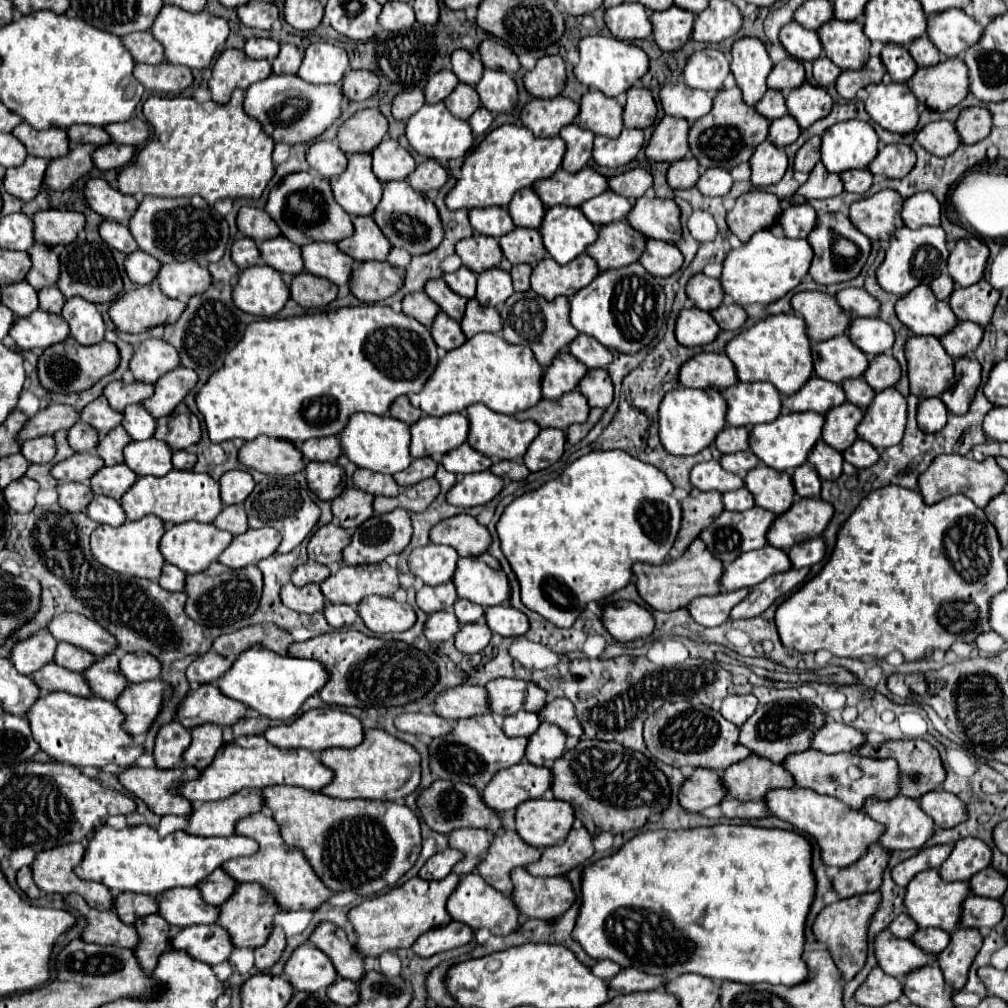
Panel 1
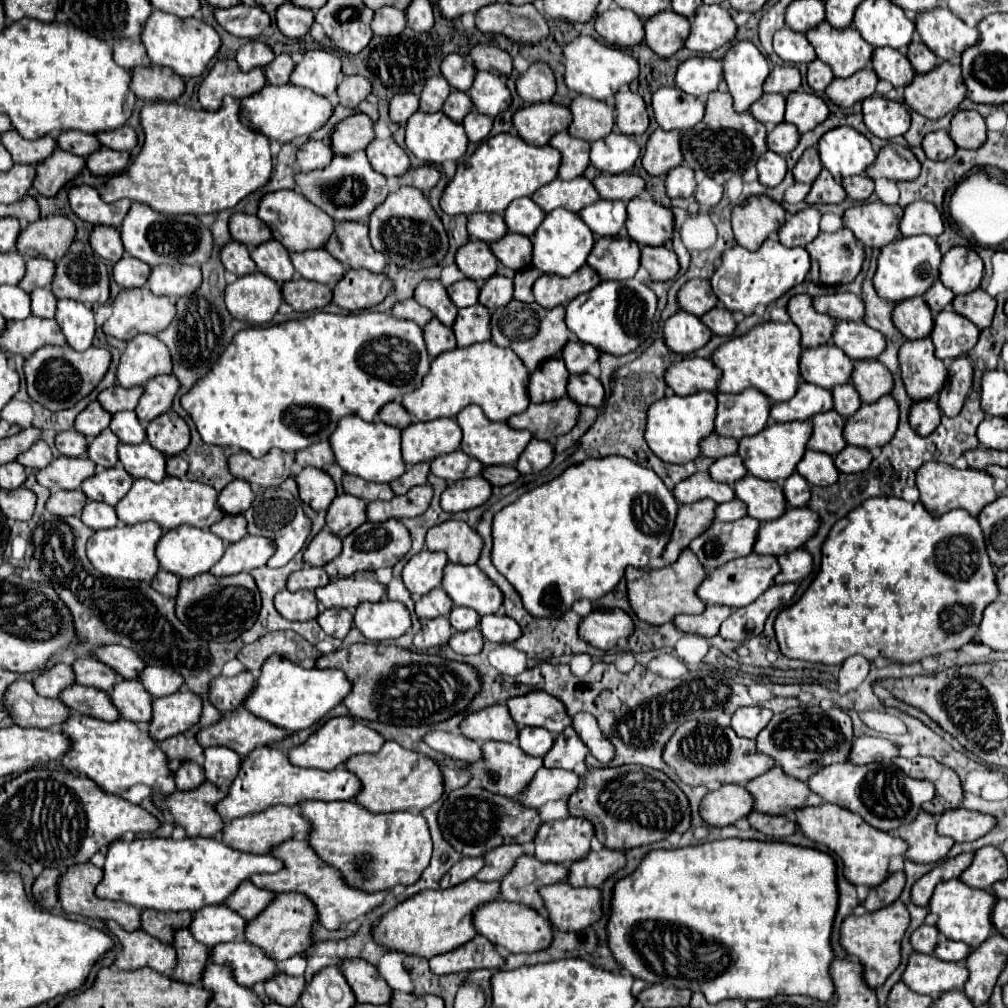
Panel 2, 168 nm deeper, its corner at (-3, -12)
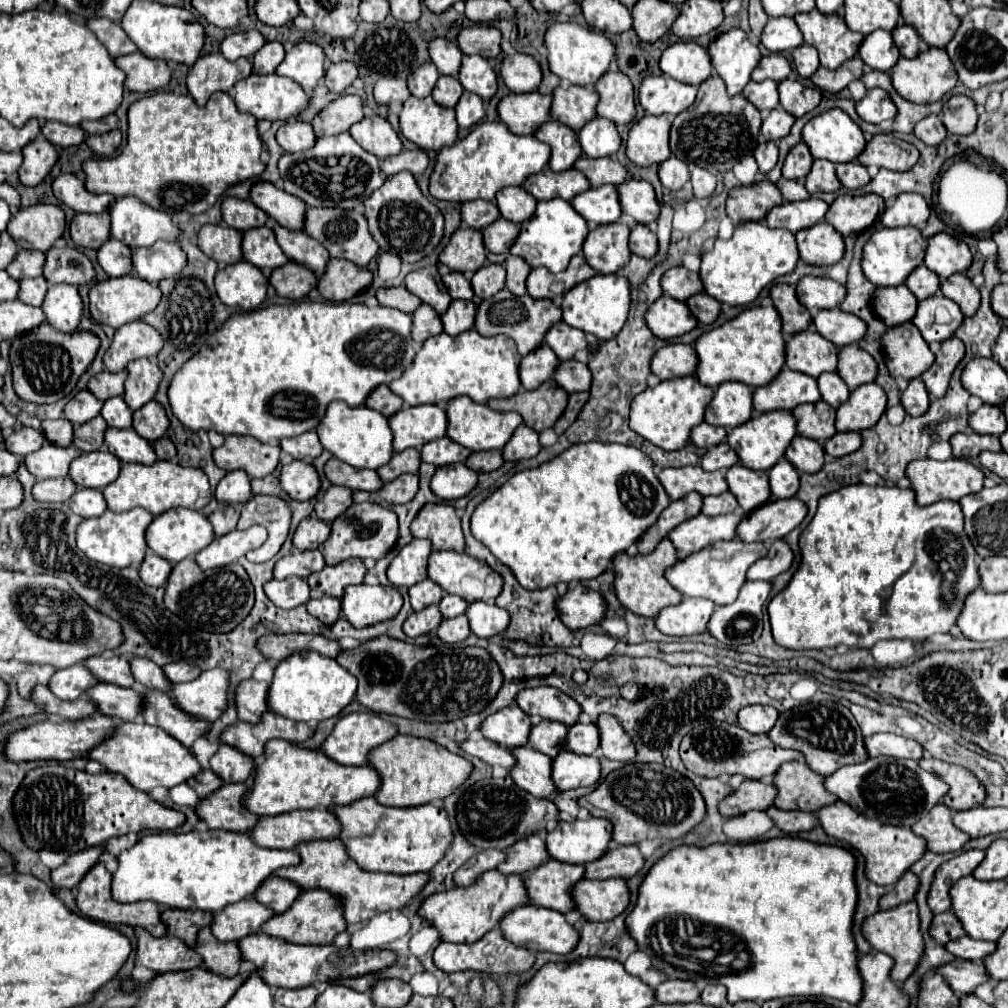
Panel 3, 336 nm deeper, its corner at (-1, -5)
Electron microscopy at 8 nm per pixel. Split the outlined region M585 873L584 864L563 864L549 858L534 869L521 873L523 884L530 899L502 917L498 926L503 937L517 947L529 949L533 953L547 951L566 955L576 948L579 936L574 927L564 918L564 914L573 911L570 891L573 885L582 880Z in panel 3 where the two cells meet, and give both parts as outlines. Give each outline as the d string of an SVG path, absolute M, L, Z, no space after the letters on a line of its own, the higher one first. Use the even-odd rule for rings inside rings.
M549 858L521 873L521 877L533 905L565 914L573 911L570 891L582 880L584 873L584 864L563 864L563 861Z
M525 903L502 917L498 926L503 937L514 943L517 947L529 949L533 953L547 951L551 953L566 955L576 948L579 936L574 927L564 918L564 914L545 907L538 907L533 903Z

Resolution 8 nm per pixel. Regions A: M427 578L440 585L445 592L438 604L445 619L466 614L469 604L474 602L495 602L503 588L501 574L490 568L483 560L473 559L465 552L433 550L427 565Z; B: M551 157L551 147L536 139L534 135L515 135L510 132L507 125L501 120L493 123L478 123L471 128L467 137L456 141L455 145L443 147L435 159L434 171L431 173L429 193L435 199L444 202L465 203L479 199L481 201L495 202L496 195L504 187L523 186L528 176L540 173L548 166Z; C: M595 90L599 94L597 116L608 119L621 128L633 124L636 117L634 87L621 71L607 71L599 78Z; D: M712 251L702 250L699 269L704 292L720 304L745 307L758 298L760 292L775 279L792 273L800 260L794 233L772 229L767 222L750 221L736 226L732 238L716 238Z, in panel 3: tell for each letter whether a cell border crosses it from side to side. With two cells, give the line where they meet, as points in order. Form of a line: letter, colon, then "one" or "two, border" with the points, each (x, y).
A: two, border (445, 594), (456, 594), (469, 603)
B: one
C: one
D: one

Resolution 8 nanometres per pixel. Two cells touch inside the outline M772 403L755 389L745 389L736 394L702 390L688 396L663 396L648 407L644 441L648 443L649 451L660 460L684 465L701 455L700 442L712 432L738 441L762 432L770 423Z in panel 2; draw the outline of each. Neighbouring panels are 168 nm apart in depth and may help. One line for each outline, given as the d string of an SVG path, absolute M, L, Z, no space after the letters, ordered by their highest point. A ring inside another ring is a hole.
M755 389L742 392L717 393L714 433L740 440L762 432L770 421L772 403Z
M702 390L688 396L663 396L649 405L645 417L644 441L649 451L664 462L684 465L701 455L700 442L714 432L717 393Z

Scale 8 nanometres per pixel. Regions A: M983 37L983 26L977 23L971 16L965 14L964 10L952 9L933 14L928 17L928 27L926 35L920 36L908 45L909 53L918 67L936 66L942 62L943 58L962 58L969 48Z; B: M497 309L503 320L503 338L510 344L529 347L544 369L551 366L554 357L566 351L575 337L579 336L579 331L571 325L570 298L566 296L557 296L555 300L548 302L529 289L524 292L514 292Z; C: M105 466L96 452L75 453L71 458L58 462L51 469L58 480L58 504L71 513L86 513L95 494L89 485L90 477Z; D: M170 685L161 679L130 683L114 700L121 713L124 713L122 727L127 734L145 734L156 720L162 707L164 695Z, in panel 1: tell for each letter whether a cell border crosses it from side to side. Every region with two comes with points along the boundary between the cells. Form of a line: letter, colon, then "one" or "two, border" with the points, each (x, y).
A: two, border (925, 35), (935, 46), (943, 57)
B: one
C: two, border (58, 483), (73, 482), (88, 483)
D: one

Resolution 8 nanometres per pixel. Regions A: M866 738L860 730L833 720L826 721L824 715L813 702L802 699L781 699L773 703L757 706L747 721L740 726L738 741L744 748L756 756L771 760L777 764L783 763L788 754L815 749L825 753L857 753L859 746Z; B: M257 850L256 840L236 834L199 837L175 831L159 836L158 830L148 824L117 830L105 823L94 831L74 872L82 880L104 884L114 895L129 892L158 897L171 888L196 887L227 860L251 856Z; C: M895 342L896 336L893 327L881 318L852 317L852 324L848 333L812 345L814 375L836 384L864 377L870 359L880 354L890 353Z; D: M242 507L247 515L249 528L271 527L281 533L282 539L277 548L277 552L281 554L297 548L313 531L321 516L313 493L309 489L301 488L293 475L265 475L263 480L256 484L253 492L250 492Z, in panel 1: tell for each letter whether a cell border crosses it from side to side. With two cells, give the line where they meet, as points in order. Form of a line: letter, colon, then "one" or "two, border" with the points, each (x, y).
A: two, border (826, 722), (810, 737), (810, 748)
B: one
C: two, border (848, 333), (848, 337), (869, 359)
D: one

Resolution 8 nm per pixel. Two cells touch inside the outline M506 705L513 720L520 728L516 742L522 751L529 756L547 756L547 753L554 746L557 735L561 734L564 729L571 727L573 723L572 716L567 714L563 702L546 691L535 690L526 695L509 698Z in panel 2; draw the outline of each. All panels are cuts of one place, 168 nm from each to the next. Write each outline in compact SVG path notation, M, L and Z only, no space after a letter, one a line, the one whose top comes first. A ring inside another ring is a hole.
M546 691L509 698L506 705L519 728L542 727L558 735L573 723L563 702Z
M521 727L517 743L522 751L533 757L547 756L556 741L557 735L542 727Z

